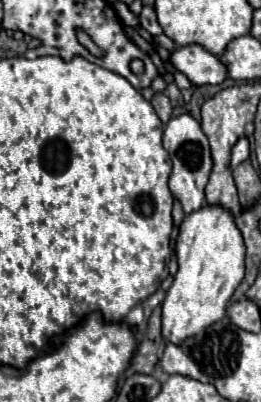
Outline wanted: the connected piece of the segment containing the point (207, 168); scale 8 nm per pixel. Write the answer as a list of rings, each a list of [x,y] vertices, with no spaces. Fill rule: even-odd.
[[[190,115],[172,117],[164,131],[164,147],[172,159],[172,175],[170,175],[170,191],[174,199],[180,201],[184,213],[198,211],[206,199],[204,199],[204,187],[208,183],[210,171],[212,171],[212,155],[208,139],[196,119]]]

